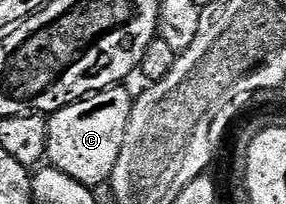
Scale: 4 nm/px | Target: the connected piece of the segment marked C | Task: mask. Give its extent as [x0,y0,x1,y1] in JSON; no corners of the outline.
[47,84,133,187]

